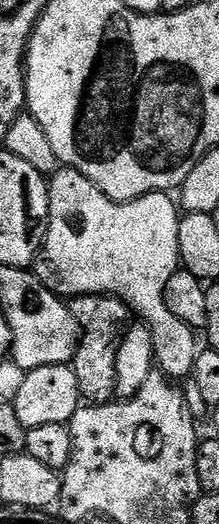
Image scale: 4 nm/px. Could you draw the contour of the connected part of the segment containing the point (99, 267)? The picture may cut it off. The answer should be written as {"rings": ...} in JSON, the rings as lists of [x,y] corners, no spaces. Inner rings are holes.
{"rings":[[[57,169],[48,182],[48,231],[34,273],[44,280],[49,270],[51,285],[64,296],[113,294],[121,298],[147,326],[159,373],[180,380],[176,378],[191,375],[196,363],[198,334],[164,303],[166,280],[180,266],[178,228],[182,217],[177,203],[168,198],[167,193],[157,192],[133,202],[115,202],[77,170]]]}

